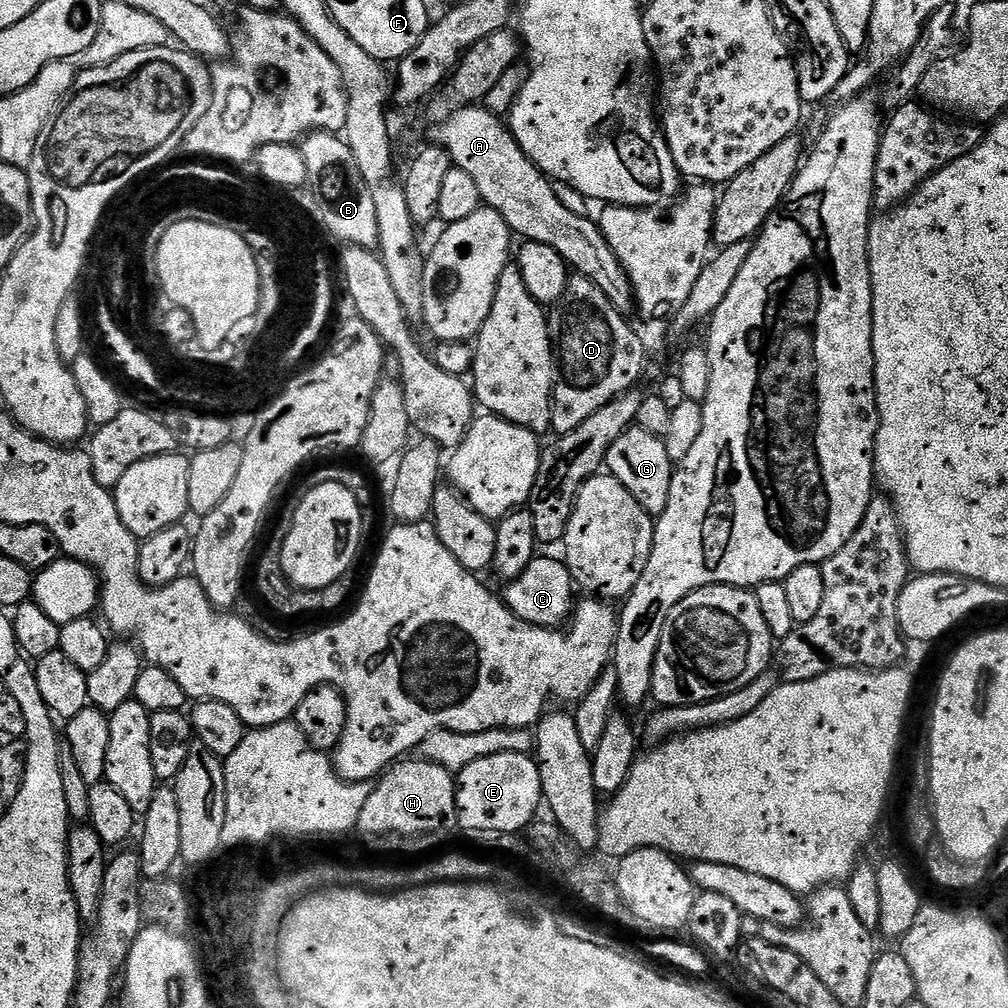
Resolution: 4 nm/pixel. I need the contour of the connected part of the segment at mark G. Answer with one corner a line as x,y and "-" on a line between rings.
635,426
627,428
616,439
614,446
610,446
606,468
610,475
622,482
622,486
626,486
626,490
630,490
630,494
634,494
636,501
648,511
649,516
659,518
664,513
666,502
670,502
674,462
661,437

